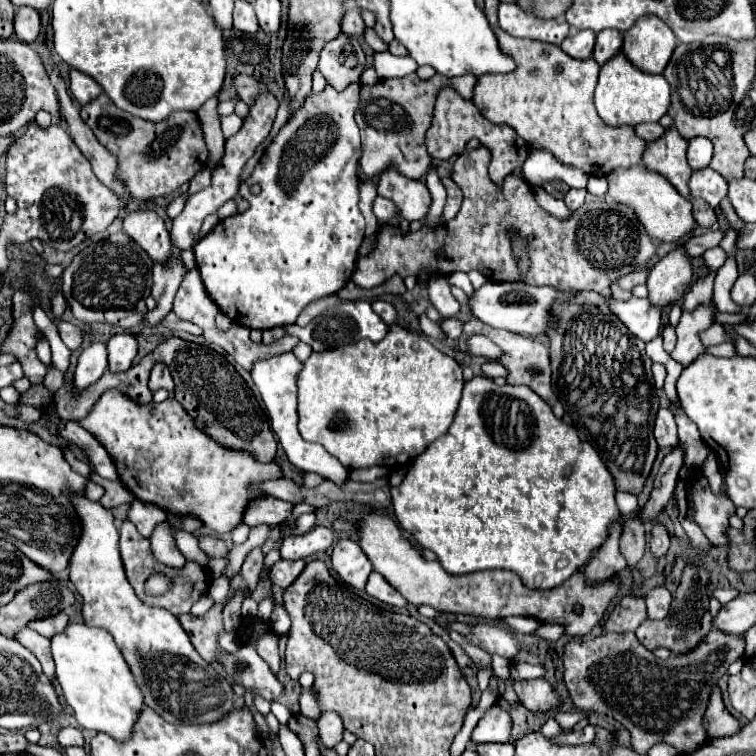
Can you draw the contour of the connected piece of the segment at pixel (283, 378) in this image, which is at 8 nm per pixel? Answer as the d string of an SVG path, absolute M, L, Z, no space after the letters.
M282 352L282 354L272 356L270 360L256 360L252 366L252 380L262 394L262 400L264 400L266 410L268 410L270 426L272 426L274 434L278 436L278 442L282 444L288 460L294 466L298 466L298 470L302 470L302 472L316 472L324 478L334 480L336 484L342 484L348 478L348 470L342 464L338 464L338 460L334 460L334 456L330 456L320 444L306 442L298 432L296 378L298 378L300 370L302 370L302 362L292 352Z

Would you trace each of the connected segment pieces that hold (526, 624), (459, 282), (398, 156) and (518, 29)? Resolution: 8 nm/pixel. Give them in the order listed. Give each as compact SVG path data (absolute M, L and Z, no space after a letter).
M523 616L506 617L503 621L512 631L524 634L534 632L540 626L540 622L535 618Z
M453 272L446 276L447 281L450 285L459 287L462 289L467 296L471 296L475 289L472 286L468 274L464 272Z
M408 74L402 78L382 78L374 86L360 88L360 106L356 112L356 124L362 136L362 160L360 170L366 178L374 178L388 168L398 170L408 178L422 178L430 170L432 158L426 150L424 138L426 130L432 124L434 100L440 88L454 88L466 98L472 98L472 88L476 84L476 76L432 76L430 80L418 78L418 74Z
M502 2L498 6L498 20L500 28L514 38L530 38L550 44L560 44L570 30L570 24L566 24L566 20L562 18L538 20L538 16L532 16L530 12L518 8L518 4L508 2Z

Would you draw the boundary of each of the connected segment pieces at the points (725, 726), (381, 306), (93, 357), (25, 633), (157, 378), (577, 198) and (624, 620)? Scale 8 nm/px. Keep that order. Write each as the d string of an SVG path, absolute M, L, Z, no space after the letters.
M714 686L710 692L710 700L708 700L708 708L702 718L702 726L706 728L708 740L736 734L742 728L742 724L726 710L726 706L722 702L722 692L718 686Z
M374 300L372 302L372 308L378 316L382 316L382 320L386 320L386 324L394 324L396 322L396 310L390 302L386 300Z
M96 342L82 350L74 368L74 392L84 392L106 372L106 348Z
M22 628L20 632L16 632L14 638L22 646L26 646L30 652L34 652L34 656L40 660L46 676L54 678L54 662L52 662L52 656L50 656L50 640L40 636L38 632L34 632L30 628Z
M156 364L156 366L152 368L148 386L150 386L152 392L156 392L156 390L160 390L160 388L164 388L164 390L174 390L174 382L172 382L172 376L170 376L166 364Z
M568 190L568 194L564 196L564 202L570 210L578 210L582 204L584 204L584 196L586 196L586 190Z
M626 596L606 618L606 632L626 632L636 630L646 620L644 598Z

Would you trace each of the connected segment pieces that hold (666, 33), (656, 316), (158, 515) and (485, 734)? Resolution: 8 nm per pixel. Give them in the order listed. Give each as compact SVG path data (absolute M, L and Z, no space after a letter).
M644 16L630 32L624 32L622 52L638 70L648 74L662 74L674 48L674 32L658 16Z
M630 298L630 300L608 300L610 312L638 338L644 342L654 340L660 334L660 308L654 308L646 298Z
M134 500L128 508L128 520L138 528L138 532L146 538L150 538L150 532L154 530L156 524L166 520L166 510L162 510L156 504L150 502L142 502L142 500Z
M492 706L478 720L478 724L476 724L474 732L472 732L472 742L474 744L508 742L510 740L510 726L512 726L510 716L502 708Z

